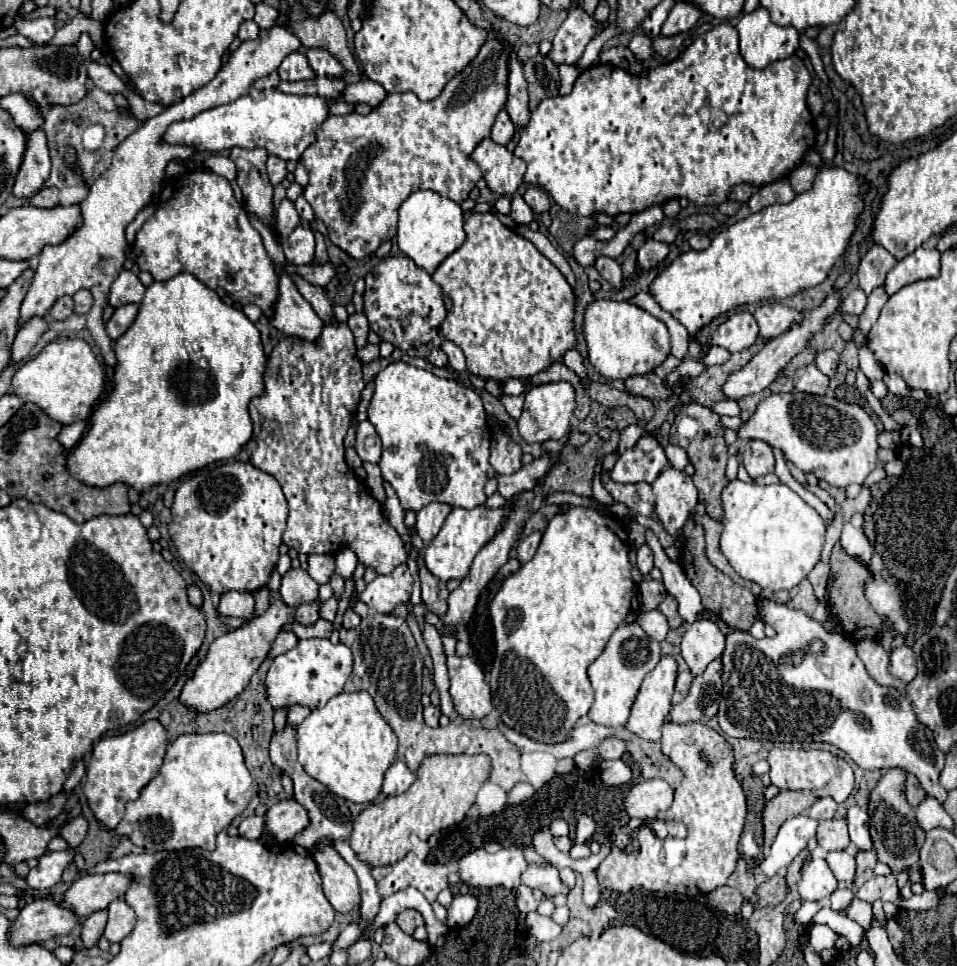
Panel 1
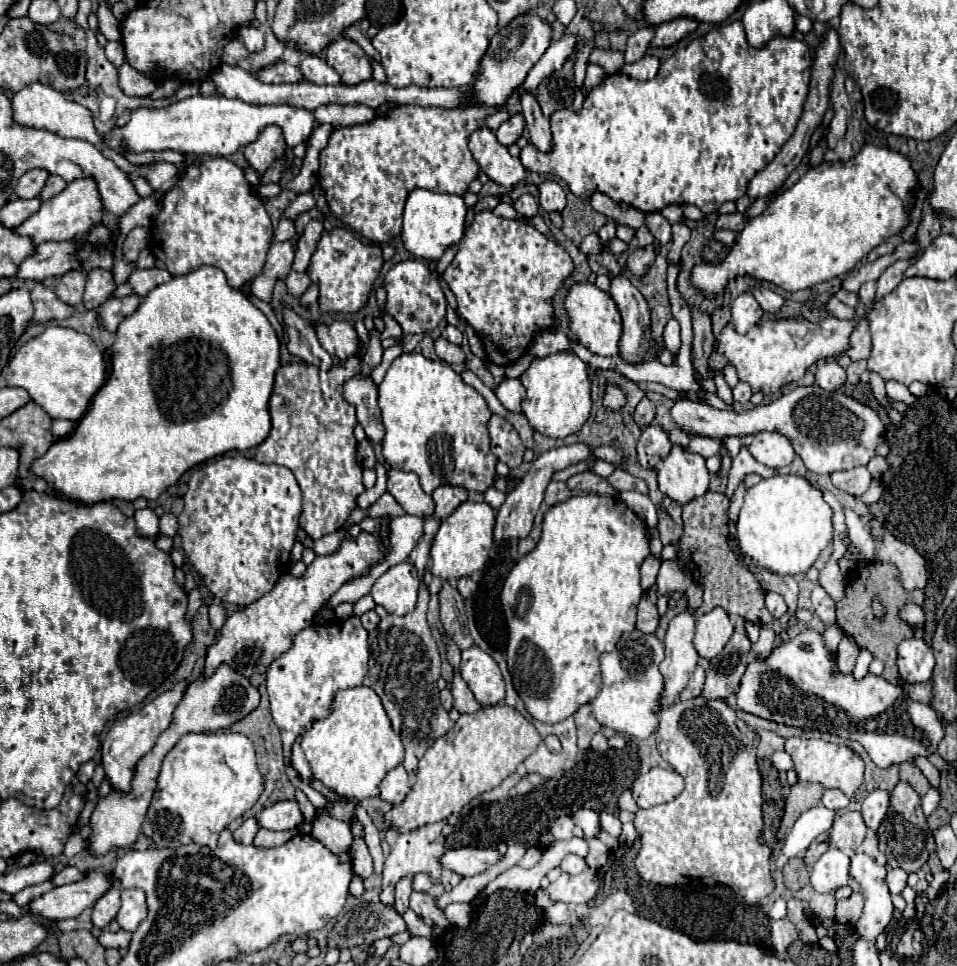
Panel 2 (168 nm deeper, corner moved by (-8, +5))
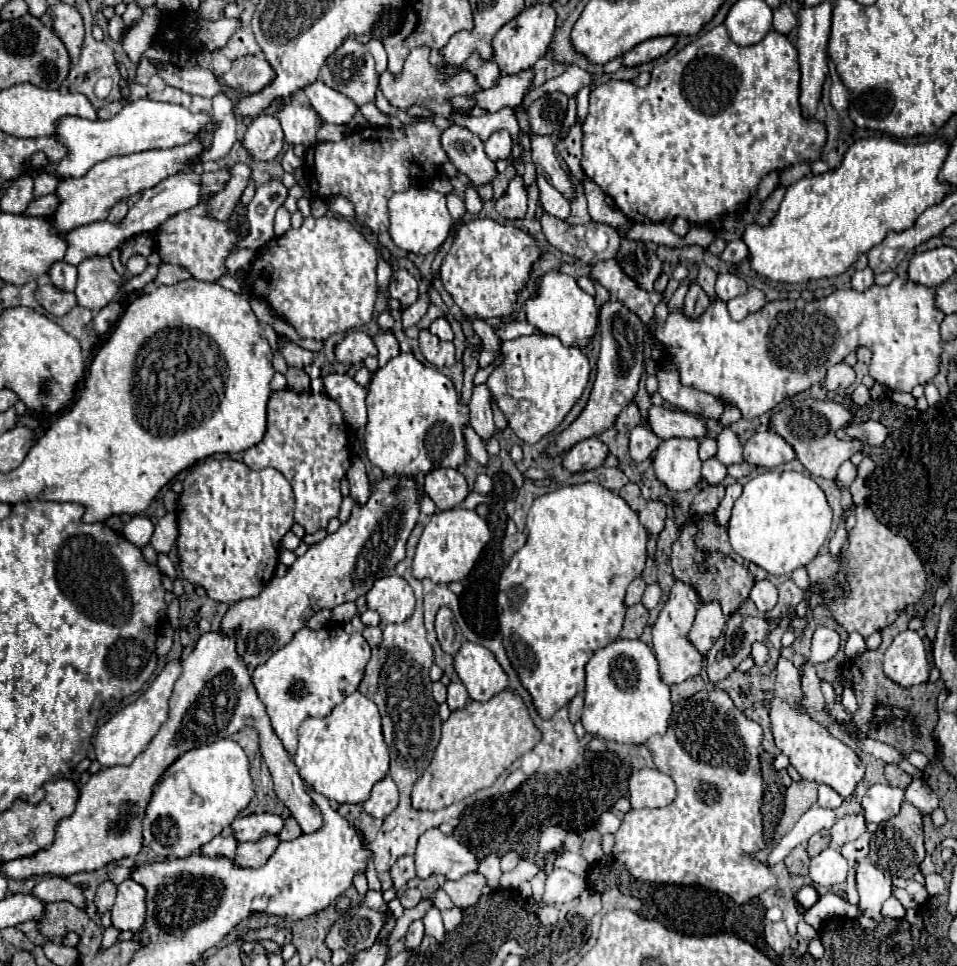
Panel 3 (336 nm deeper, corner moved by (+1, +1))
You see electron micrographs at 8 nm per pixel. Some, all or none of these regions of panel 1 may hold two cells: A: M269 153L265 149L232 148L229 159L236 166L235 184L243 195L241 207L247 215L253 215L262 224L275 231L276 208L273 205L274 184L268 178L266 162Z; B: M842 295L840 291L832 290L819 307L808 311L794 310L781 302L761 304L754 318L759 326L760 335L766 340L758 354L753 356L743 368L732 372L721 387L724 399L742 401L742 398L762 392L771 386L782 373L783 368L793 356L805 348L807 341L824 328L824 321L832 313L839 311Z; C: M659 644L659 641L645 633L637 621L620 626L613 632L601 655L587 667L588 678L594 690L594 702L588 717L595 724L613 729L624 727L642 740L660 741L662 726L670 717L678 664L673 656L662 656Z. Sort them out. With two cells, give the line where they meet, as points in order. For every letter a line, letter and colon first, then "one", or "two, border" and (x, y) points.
A: one
B: two, border (806, 311), (804, 319), (800, 323), (793, 325), (785, 332), (768, 340)
C: two, border (662, 656), (640, 683), (624, 726)

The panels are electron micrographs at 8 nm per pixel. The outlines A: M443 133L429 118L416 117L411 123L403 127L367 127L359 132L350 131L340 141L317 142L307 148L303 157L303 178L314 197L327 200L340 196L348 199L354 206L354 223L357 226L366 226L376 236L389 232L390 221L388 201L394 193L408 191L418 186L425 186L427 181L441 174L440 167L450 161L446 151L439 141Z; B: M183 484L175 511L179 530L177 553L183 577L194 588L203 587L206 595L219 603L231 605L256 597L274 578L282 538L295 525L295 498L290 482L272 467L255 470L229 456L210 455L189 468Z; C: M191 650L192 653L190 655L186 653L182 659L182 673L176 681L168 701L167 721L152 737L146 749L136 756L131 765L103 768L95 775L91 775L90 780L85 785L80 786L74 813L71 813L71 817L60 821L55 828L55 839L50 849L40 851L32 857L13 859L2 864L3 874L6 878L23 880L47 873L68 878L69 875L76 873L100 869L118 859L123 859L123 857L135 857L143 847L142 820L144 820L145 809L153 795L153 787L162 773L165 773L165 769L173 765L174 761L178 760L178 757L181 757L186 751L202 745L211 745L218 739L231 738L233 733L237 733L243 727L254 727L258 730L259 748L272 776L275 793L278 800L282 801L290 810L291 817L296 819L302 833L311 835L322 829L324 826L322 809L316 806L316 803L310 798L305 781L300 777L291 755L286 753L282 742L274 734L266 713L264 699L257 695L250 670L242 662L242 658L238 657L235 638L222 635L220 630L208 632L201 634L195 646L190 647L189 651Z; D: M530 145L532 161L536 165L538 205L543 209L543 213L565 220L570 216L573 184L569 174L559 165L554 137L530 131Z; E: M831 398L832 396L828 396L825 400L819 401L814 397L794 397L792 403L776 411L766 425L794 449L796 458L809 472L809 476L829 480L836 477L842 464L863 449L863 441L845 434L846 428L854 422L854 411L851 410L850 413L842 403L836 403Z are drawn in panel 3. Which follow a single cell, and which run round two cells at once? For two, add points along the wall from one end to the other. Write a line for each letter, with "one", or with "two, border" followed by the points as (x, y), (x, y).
A: one
B: one
C: one
D: two, border (537, 176), (541, 174), (569, 200)
E: one

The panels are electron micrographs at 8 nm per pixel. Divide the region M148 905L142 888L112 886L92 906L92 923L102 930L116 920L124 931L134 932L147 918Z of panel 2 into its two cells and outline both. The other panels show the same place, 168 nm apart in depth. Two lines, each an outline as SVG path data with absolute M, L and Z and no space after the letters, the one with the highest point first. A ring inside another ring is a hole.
M112 886L94 903L92 906L92 923L95 927L102 930L108 927L110 921L116 920L121 905L121 892L119 886Z
M142 888L121 889L121 905L116 921L124 931L134 932L147 918L148 905Z

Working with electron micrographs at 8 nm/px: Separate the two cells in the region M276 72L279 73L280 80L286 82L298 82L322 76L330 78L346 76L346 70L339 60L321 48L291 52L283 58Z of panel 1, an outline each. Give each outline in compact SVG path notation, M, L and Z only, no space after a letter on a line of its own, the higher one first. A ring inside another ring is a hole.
M307 48L303 49L309 66L314 70L316 77L330 76L330 78L346 76L346 70L344 70L339 60L332 56L327 50L321 48Z
M296 50L285 56L276 72L279 73L280 80L286 82L298 82L316 77L303 50Z

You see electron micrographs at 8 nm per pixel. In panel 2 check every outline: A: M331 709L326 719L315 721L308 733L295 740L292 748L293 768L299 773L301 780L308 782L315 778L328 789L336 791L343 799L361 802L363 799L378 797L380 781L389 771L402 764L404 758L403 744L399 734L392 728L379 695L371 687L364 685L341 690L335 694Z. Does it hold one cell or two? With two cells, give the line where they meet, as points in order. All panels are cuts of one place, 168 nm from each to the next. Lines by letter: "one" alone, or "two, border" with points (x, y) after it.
A: two, border (302, 736), (299, 739), (300, 748), (310, 767), (313, 778)

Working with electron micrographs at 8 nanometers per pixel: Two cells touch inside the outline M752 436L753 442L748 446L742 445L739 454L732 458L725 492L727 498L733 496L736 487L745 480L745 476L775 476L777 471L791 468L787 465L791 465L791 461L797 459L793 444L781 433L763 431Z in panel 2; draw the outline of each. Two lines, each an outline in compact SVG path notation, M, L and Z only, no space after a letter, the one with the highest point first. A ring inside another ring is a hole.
M763 431L752 436L753 442L748 448L758 463L776 471L783 471L791 468L787 465L791 465L793 459L796 461L793 444L781 433Z
M742 445L739 454L732 458L732 465L728 473L728 486L725 492L727 498L731 498L736 487L739 486L745 480L745 476L749 474L757 474L762 478L768 478L775 476L777 473L773 468L766 467L758 463L757 460L751 456L748 446Z

